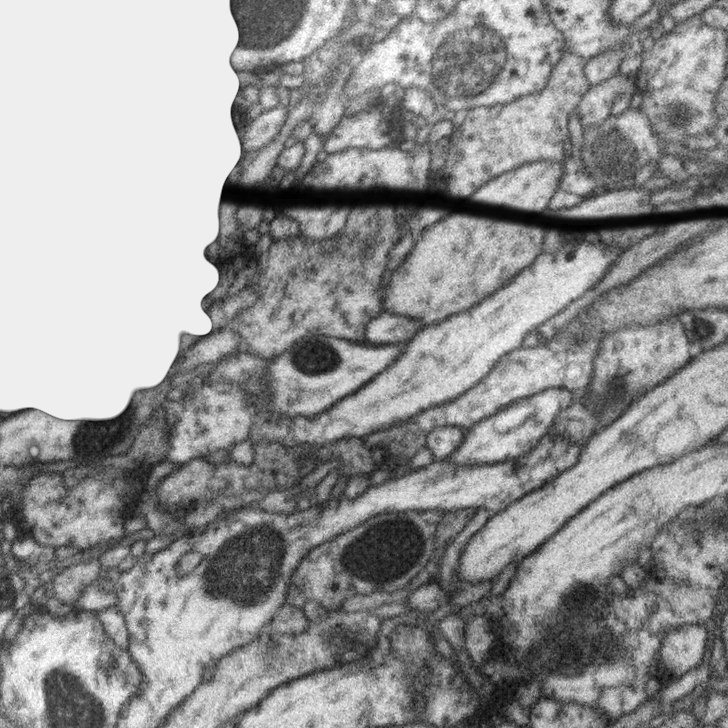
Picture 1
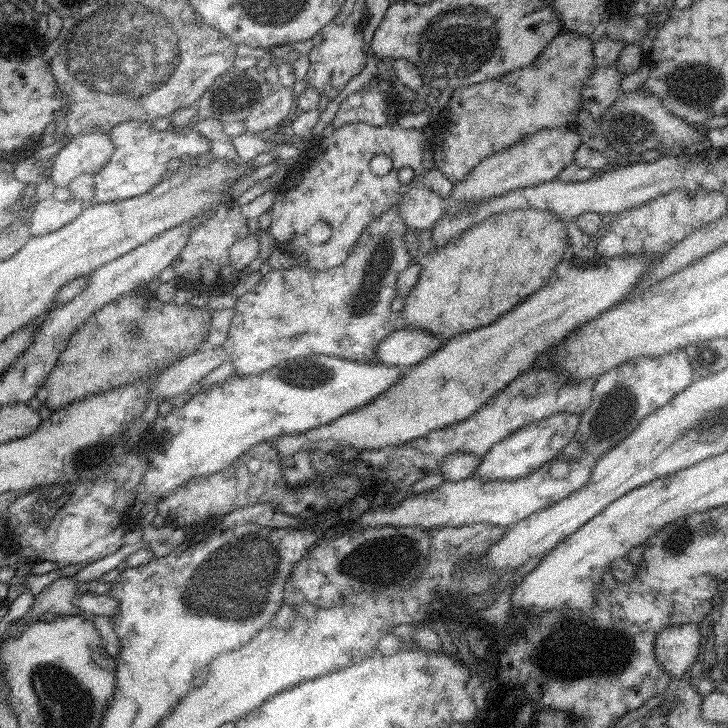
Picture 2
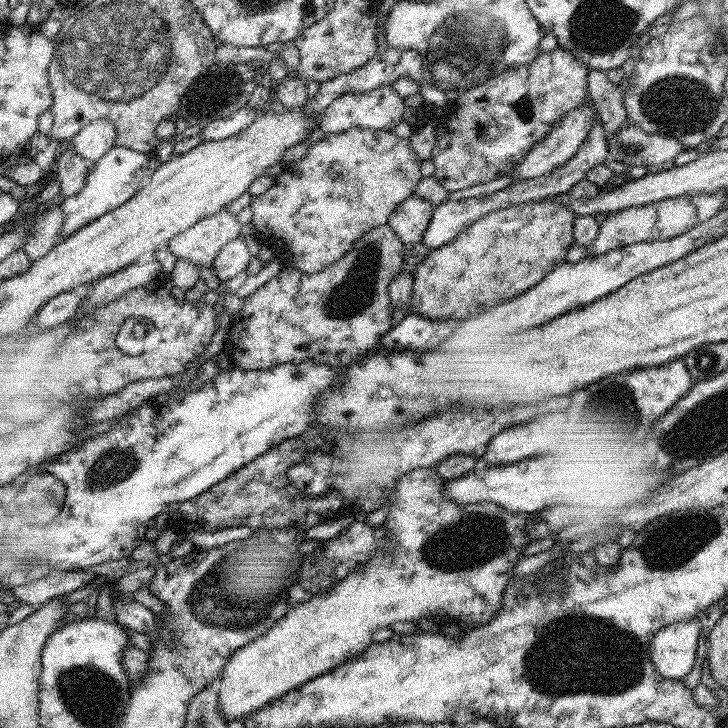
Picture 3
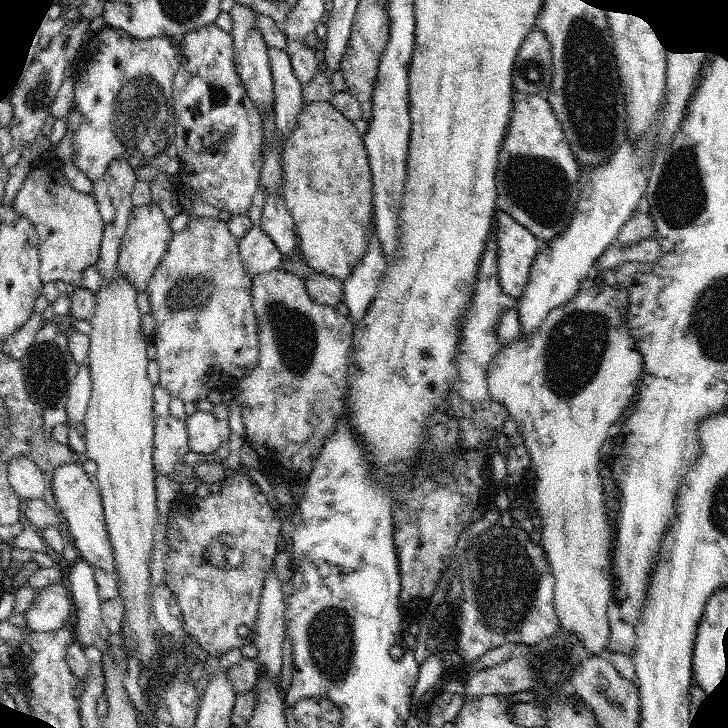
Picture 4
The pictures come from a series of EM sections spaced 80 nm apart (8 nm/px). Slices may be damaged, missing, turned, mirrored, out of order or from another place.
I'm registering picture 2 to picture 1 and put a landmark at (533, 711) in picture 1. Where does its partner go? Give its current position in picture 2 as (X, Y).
(533, 713)

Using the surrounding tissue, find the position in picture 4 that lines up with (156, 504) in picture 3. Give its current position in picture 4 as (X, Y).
(385, 617)

